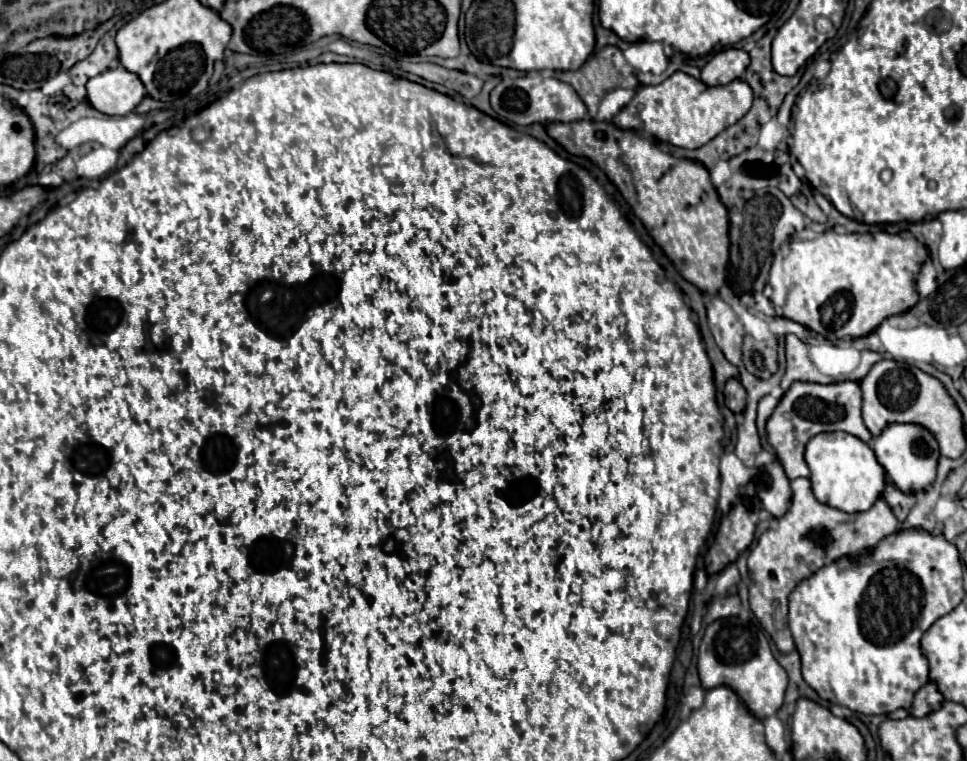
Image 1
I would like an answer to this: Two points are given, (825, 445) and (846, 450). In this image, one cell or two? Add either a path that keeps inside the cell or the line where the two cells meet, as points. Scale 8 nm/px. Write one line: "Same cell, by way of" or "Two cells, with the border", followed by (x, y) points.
Same cell, by way of (836, 446)

